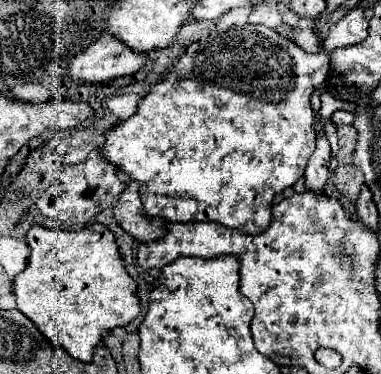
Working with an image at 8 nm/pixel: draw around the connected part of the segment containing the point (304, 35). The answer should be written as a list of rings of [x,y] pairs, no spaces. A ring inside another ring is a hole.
[[[283,24],[283,26],[277,26],[275,30],[277,30],[279,34],[291,36],[293,42],[295,42],[299,48],[303,48],[305,52],[309,52],[309,54],[321,52],[321,42],[319,42],[317,34],[313,32],[313,26],[307,28],[307,30],[299,30],[299,28],[289,28],[289,26]]]

